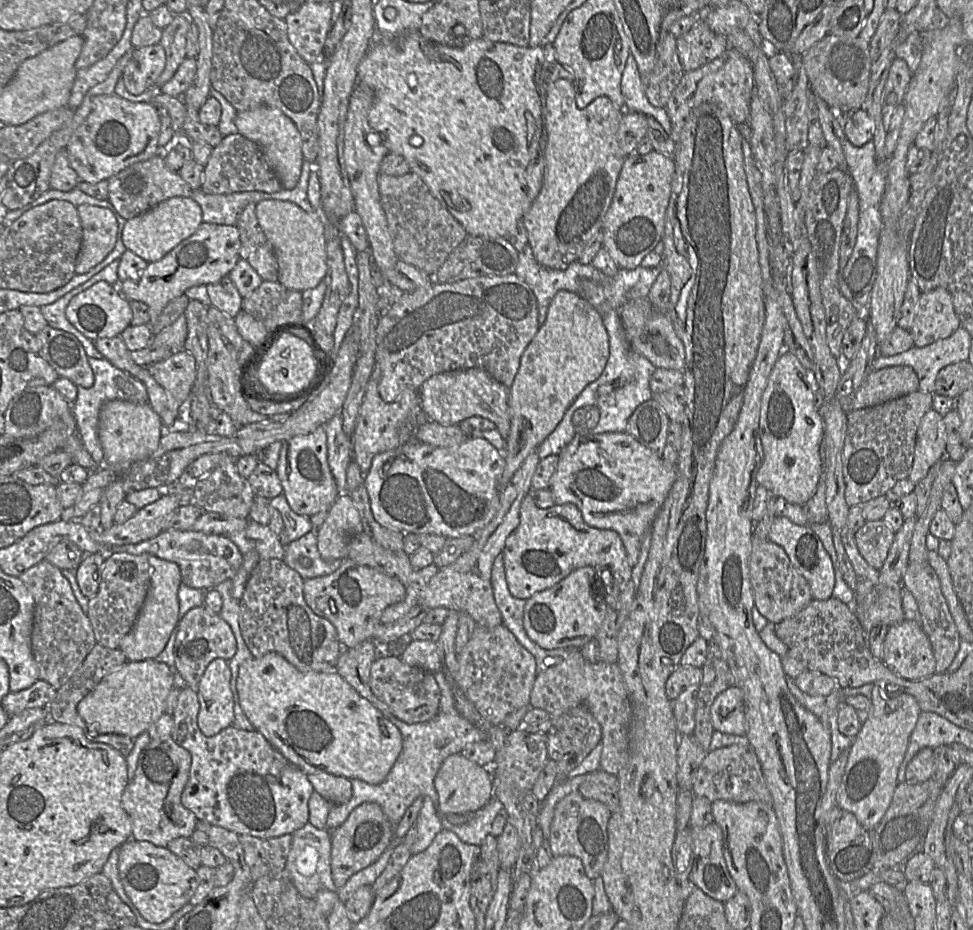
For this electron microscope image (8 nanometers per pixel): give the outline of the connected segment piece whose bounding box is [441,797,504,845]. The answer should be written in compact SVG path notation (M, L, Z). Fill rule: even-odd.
M492 797L484 807L471 813L464 824L454 825L448 821L447 815L441 815L442 827L455 833L466 844L480 845L490 834L491 824L503 807L500 800Z

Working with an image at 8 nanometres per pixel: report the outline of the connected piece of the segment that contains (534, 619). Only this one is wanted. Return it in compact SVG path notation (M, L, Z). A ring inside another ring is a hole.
M595 567L573 570L554 586L532 595L524 606L523 626L531 640L545 650L580 648L596 634L607 614L606 577L599 579Z

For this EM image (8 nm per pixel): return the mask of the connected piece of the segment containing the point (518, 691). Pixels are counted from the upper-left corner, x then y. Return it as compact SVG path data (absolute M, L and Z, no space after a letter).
M503 624L494 628L476 625L466 646L456 654L456 659L455 684L491 725L503 726L508 714L529 706L537 675L536 660Z

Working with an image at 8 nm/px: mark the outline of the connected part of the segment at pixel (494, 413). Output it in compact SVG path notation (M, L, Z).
M471 367L433 375L419 389L425 419L442 425L458 425L472 416L481 416L495 423L506 439L511 428L509 388L497 381L486 370Z

